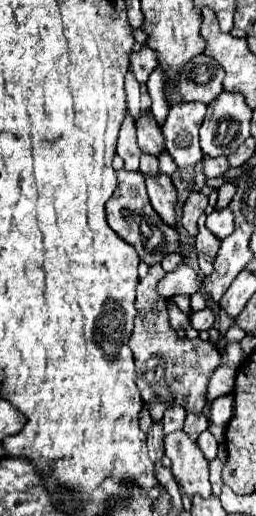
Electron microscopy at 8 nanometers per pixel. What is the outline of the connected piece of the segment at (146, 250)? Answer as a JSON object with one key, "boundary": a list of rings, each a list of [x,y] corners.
{"boundary":[[[119,170],[117,172],[117,178],[119,178],[119,186],[115,190],[115,194],[111,196],[111,200],[107,202],[107,222],[109,226],[129,244],[135,246],[139,258],[143,262],[147,262],[149,266],[151,264],[157,264],[161,262],[163,254],[169,254],[169,252],[179,252],[179,236],[177,232],[165,224],[157,212],[151,208],[149,200],[147,200],[147,192],[145,192],[145,180],[141,180],[141,174],[139,172],[127,172],[127,170]]]}

